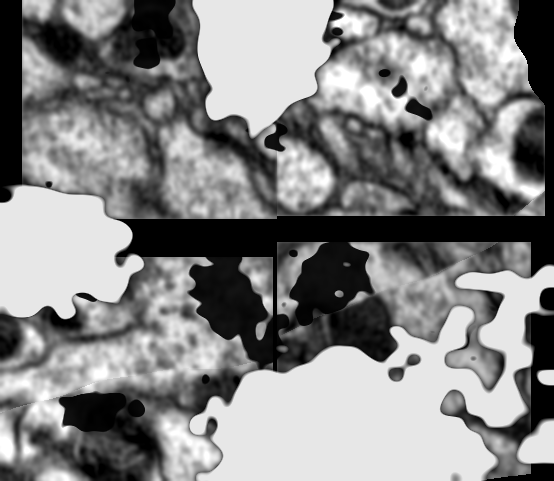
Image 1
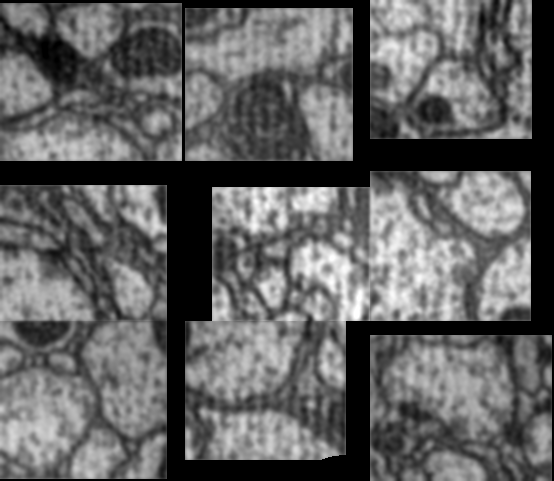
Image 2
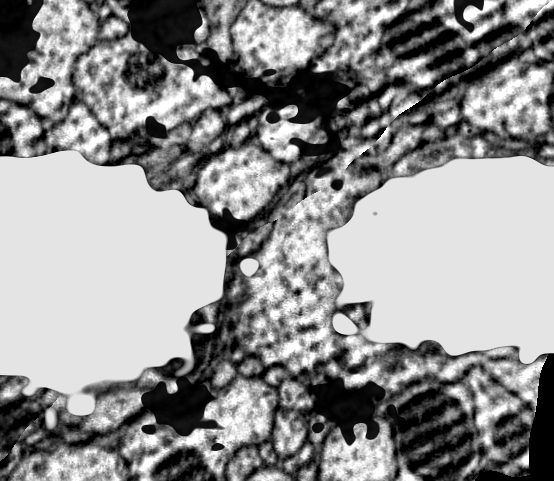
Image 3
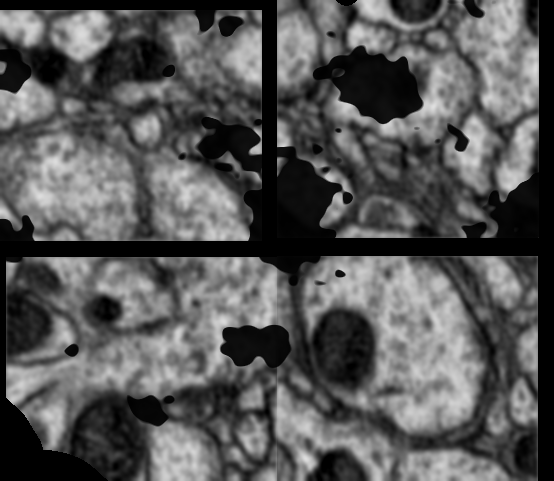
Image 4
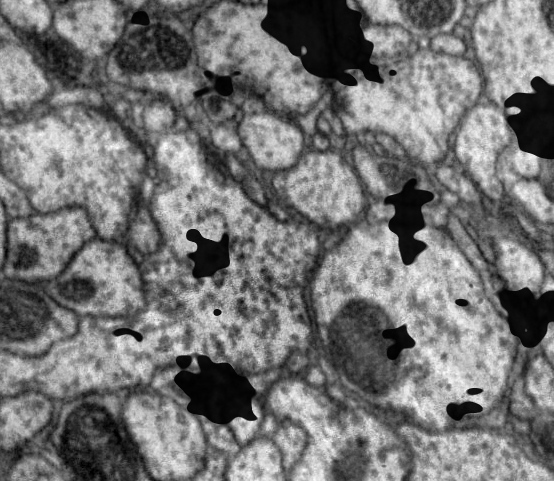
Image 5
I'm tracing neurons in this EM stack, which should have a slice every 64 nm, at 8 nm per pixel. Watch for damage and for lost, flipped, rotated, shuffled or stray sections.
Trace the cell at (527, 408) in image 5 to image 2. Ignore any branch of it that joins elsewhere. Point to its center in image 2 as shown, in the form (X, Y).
(311, 385)

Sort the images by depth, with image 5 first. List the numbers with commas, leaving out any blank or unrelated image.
5, 2, 1, 4, 3

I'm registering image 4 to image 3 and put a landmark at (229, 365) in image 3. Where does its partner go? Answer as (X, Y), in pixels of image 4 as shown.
(293, 367)

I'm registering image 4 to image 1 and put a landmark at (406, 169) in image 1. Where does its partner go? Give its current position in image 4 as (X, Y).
(422, 183)

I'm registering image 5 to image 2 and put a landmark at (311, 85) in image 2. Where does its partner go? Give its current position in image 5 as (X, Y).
(143, 398)

